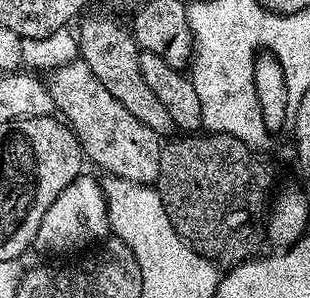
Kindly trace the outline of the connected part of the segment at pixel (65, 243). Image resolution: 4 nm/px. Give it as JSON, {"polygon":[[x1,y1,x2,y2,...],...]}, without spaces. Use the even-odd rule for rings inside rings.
{"polygon":[[82,173,75,181,71,181,71,185,67,185,67,189,63,189,63,193,59,193,59,197,55,197,55,201,51,201,51,209,43,213,43,221,39,221,39,233,33,239,33,247,49,255,65,255,80,247,92,248,100,244,110,231,107,201,101,192,101,184,88,173]]}

